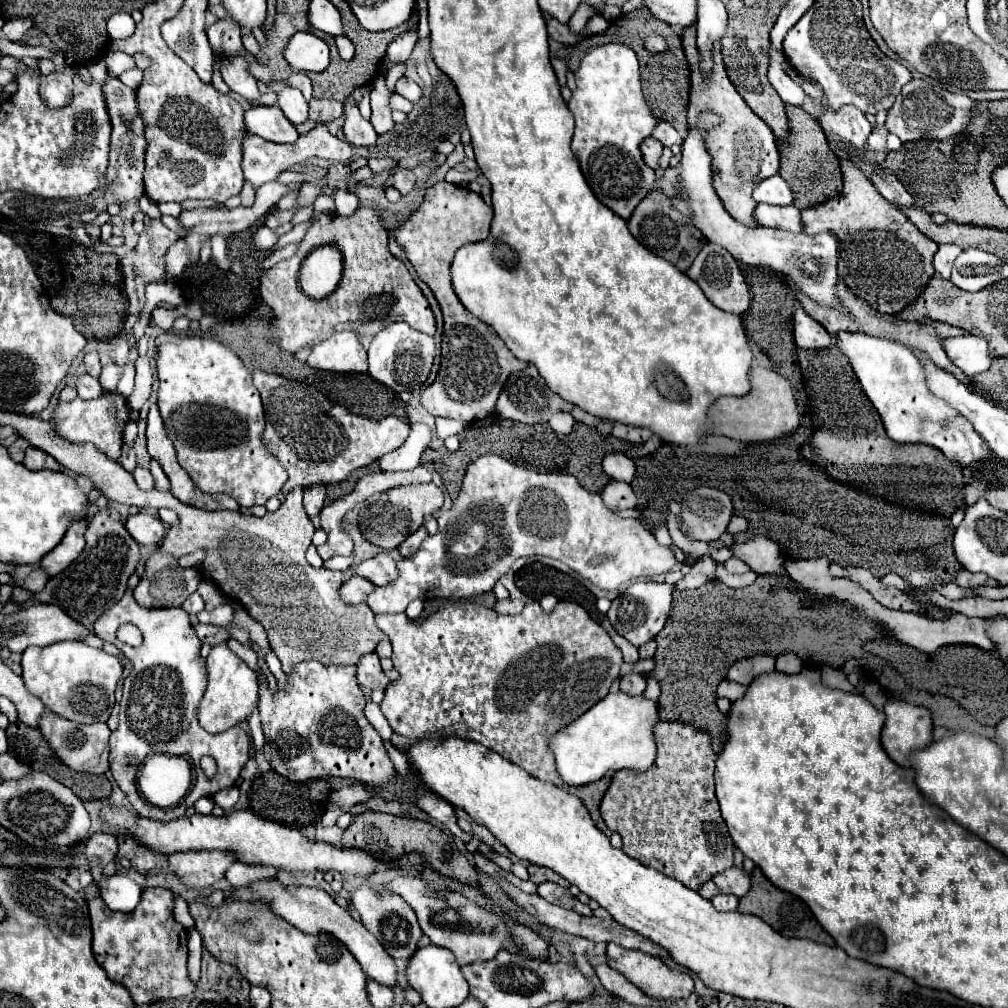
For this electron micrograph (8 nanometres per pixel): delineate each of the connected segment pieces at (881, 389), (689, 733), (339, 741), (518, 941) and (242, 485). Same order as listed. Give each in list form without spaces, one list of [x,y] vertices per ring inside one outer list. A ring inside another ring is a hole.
[[[839,332],[837,346],[849,358],[867,398],[881,414],[887,436],[891,440],[899,444],[935,446],[951,460],[961,462],[961,466],[993,458],[989,446],[975,432],[973,424],[965,416],[955,412],[955,408],[951,408],[951,404],[947,404],[943,398],[927,392],[923,366],[909,348],[899,342],[869,336],[863,332]]]
[[[661,720],[655,724],[653,734],[657,744],[657,758],[653,766],[645,772],[619,770],[603,796],[601,816],[607,828],[623,838],[623,852],[627,856],[683,882],[691,890],[699,890],[715,874],[733,866],[735,844],[721,818],[713,786],[713,772],[719,752],[713,750],[709,732],[699,732],[699,728],[691,728],[691,724]]]
[[[303,662],[303,664],[297,664],[295,670],[289,674],[289,680],[291,680],[291,692],[285,692],[283,690],[275,690],[275,694],[269,692],[267,686],[261,686],[259,690],[259,712],[261,712],[261,722],[263,722],[263,732],[265,732],[265,758],[267,762],[273,766],[275,772],[279,772],[281,776],[293,780],[293,782],[307,782],[307,780],[313,780],[313,778],[325,778],[325,776],[333,776],[333,778],[351,778],[351,780],[357,780],[365,786],[371,786],[375,790],[383,788],[383,784],[387,784],[387,780],[391,780],[391,776],[395,776],[395,768],[393,768],[393,762],[389,758],[389,752],[385,750],[385,744],[383,744],[383,738],[377,734],[377,730],[367,722],[363,710],[365,710],[365,696],[355,680],[355,666],[325,666],[321,662]]]
[[[397,876],[387,884],[387,888],[399,894],[415,910],[419,926],[423,934],[431,940],[431,944],[451,950],[461,966],[479,960],[481,962],[493,960],[499,954],[499,950],[507,950],[511,954],[521,954],[527,958],[549,960],[549,944],[537,932],[533,932],[529,926],[523,926],[515,920],[507,920],[501,914],[495,914],[475,904],[461,892],[455,890],[435,892],[417,876]]]
[[[165,332],[157,338],[157,374],[165,430],[195,486],[207,494],[225,492],[245,508],[277,496],[287,482],[287,470],[263,446],[263,404],[241,358],[213,338],[177,338]]]

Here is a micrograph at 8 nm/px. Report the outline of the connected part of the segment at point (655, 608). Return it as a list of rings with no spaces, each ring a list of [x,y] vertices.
[[[647,580],[633,582],[623,594],[619,594],[613,600],[611,610],[607,612],[607,618],[617,634],[621,634],[633,646],[641,646],[641,644],[653,640],[653,636],[657,636],[657,632],[661,632],[661,628],[665,626],[665,620],[667,620],[669,608],[671,608],[671,594],[673,594],[673,586],[665,584],[665,582],[663,584],[647,582]]]

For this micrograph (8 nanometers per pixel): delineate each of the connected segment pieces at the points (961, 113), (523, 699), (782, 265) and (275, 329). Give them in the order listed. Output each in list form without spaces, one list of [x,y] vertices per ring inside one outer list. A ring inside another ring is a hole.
[[[913,78],[909,84],[903,86],[901,94],[897,96],[895,104],[891,106],[887,114],[887,128],[895,136],[899,136],[901,142],[915,142],[915,140],[949,140],[959,136],[967,130],[971,122],[973,112],[973,100],[963,94],[953,94],[943,88],[931,86],[921,78]]]
[[[453,600],[445,608],[441,608],[439,612],[425,618],[421,624],[409,620],[405,614],[377,616],[375,620],[377,620],[377,626],[389,636],[389,640],[393,644],[393,668],[399,672],[399,678],[385,688],[385,698],[381,702],[381,710],[383,710],[385,718],[389,720],[389,726],[393,728],[395,734],[401,734],[401,736],[407,736],[407,738],[419,738],[419,736],[423,738],[423,736],[431,736],[431,730],[433,730],[437,736],[461,736],[465,740],[473,740],[473,742],[479,742],[479,744],[487,746],[489,750],[501,754],[503,758],[507,758],[513,764],[527,770],[531,776],[535,776],[539,780],[545,780],[545,782],[551,782],[555,786],[561,786],[563,782],[561,782],[559,774],[555,772],[553,756],[551,756],[549,746],[547,746],[549,736],[555,734],[561,726],[565,726],[571,720],[575,720],[577,716],[581,716],[583,712],[587,712],[601,698],[605,698],[607,692],[609,692],[609,686],[619,676],[619,666],[623,662],[621,652],[613,644],[611,636],[597,622],[591,620],[591,616],[585,612],[585,608],[581,608],[575,602],[559,602],[551,614],[545,614],[541,610],[539,602],[531,602],[523,608],[521,614],[507,616],[507,614],[497,614],[495,610],[489,610],[489,608],[485,608],[481,604],[475,604],[471,600]]]
[[[701,112],[697,116],[697,124],[689,130],[683,150],[681,150],[681,162],[677,168],[667,168],[661,178],[661,192],[665,192],[673,206],[691,216],[695,228],[699,228],[707,240],[723,246],[733,254],[733,258],[749,264],[749,266],[761,266],[769,268],[773,272],[781,272],[783,276],[789,276],[809,298],[813,298],[819,304],[835,306],[835,282],[837,282],[837,240],[835,236],[823,232],[809,236],[805,232],[793,234],[785,230],[773,230],[773,228],[749,228],[739,224],[735,218],[729,216],[729,212],[723,208],[723,202],[719,200],[715,188],[713,188],[713,166],[711,156],[707,152],[705,140],[707,132],[721,124],[719,116],[711,112]]]
[[[357,208],[349,218],[321,216],[305,234],[297,252],[261,276],[261,298],[273,308],[275,320],[271,324],[271,336],[277,338],[279,346],[291,354],[303,348],[313,348],[335,332],[351,330],[359,336],[375,336],[383,326],[395,320],[407,322],[411,328],[435,334],[435,316],[431,306],[405,264],[391,256],[387,250],[387,230],[371,208]],[[335,246],[343,254],[343,276],[335,292],[315,300],[299,288],[299,266],[301,248]]]

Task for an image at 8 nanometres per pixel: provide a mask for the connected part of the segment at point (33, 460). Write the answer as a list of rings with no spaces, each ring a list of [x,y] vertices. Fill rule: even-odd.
[[[27,448],[25,458],[23,458],[23,466],[27,466],[29,470],[37,472],[37,470],[51,470],[51,472],[63,472],[61,464],[57,460],[53,460],[49,454],[37,450],[37,448]]]

